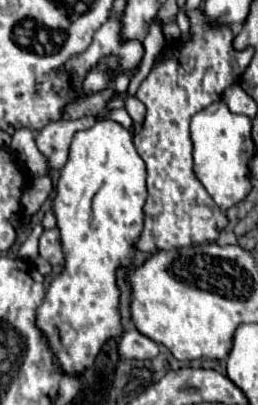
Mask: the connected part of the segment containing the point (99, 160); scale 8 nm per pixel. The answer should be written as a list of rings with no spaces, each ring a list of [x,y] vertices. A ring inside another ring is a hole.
[[[103,119],[97,121],[91,129],[75,133],[69,161],[59,173],[53,201],[53,211],[65,251],[65,267],[57,277],[53,277],[45,295],[45,303],[37,309],[37,327],[47,335],[47,341],[63,373],[83,373],[89,365],[95,363],[95,357],[109,337],[119,337],[123,333],[115,269],[119,265],[129,265],[133,257],[133,245],[143,229],[145,199],[145,163],[135,151],[131,135],[123,125],[113,119]]]

